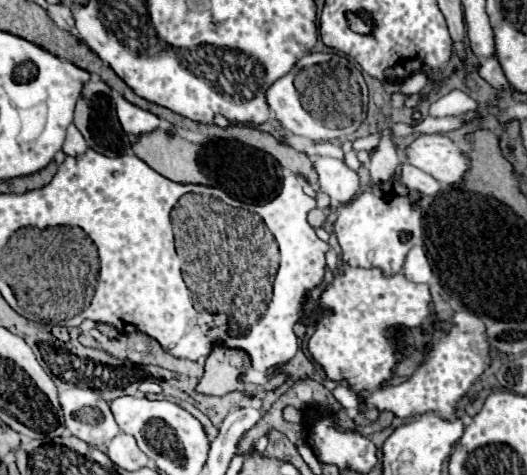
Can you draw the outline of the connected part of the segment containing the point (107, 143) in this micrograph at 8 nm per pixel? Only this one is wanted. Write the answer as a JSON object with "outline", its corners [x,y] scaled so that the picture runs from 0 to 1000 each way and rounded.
{"outline":[[[171,171],[163,179],[163,187],[156,192],[156,204],[144,217],[140,263],[159,284],[167,309],[186,318],[186,322],[194,322],[194,326],[224,331],[224,326],[243,318],[243,314],[235,314],[235,309],[243,309],[243,288],[239,288],[239,280],[231,280],[231,267],[228,267],[224,246],[220,246],[213,200],[209,200],[205,179],[197,171]]]}

